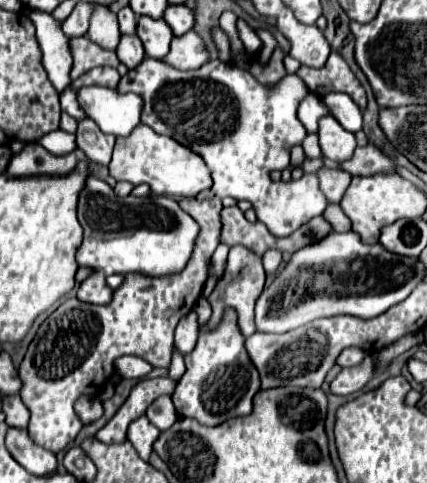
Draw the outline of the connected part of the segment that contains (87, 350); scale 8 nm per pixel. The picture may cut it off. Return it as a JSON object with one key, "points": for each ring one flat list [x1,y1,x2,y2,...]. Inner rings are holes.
{"points":[[179,199,179,207,189,213,197,225,199,225,199,237,195,239,195,249,191,253,191,261,187,261,185,269,179,273,173,273,171,277,147,277,139,273,129,273,123,281,123,285,113,293,113,301,109,305,91,305,83,303,77,297,67,297,39,327,35,339,29,343,27,353,19,365,19,379,23,381,23,389,19,391,21,401,27,405,31,419,27,425,29,437,45,447,51,453,59,453,67,447,71,439,79,433,83,427,79,417,73,411,73,403,81,395,97,395,103,389,103,383,111,379,115,373,113,361,123,355,135,355,143,357,153,367,169,367,171,363,171,351,173,351,173,331,181,317,185,317,195,301,201,295,205,277,207,277,207,259,213,255,215,245,219,245,219,233,221,233,221,199]]}

